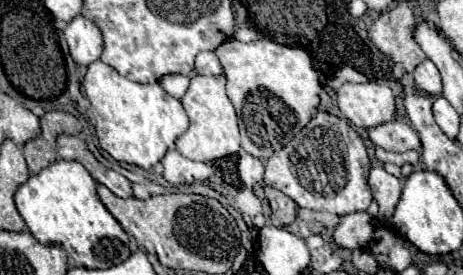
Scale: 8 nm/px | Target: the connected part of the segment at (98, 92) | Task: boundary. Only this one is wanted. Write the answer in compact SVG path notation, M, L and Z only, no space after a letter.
M94 61L88 65L82 87L92 109L98 111L96 137L100 141L100 147L108 151L118 163L130 163L142 169L150 169L162 161L166 151L174 147L174 141L188 129L188 115L182 103L168 95L158 83L134 83L122 77L110 65Z

